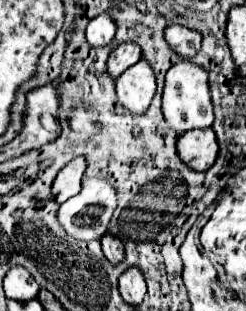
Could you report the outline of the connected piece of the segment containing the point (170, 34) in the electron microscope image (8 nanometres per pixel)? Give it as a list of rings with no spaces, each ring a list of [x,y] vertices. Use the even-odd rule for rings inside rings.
[[[171,24],[165,30],[165,40],[167,44],[181,56],[195,56],[201,48],[201,34],[197,30],[191,30],[181,24]]]

